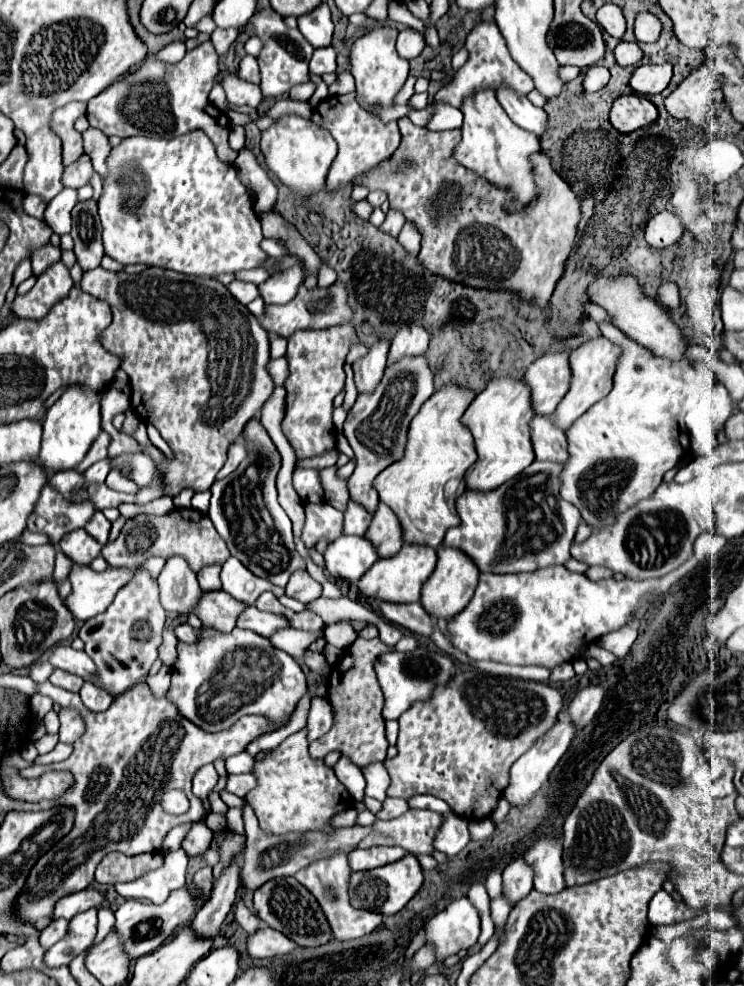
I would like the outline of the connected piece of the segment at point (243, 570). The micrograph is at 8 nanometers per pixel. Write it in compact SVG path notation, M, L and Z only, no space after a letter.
M230 556L226 560L226 564L222 566L220 572L220 580L222 580L222 590L228 592L232 598L254 606L258 596L266 590L273 592L278 598L285 594L285 589L273 585L268 580L262 580L258 576L254 576L238 558Z

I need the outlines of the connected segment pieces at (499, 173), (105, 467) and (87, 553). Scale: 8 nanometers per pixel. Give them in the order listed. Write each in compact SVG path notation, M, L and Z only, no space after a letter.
M482 90L470 96L460 110L464 114L462 140L454 148L454 158L458 160L458 164L472 170L476 176L488 180L490 184L510 190L516 210L522 210L538 200L540 188L534 180L534 168L530 160L534 152L540 152L538 138L532 132L518 128L508 118L492 90Z
M107 457L106 460L100 460L100 462L96 462L96 464L92 464L86 472L82 472L82 476L84 476L84 484L82 484L82 488L86 490L90 484L102 484L104 482L104 478L106 478L106 474L108 474L108 470L110 470L110 458Z
M74 530L58 542L58 550L64 552L72 562L88 566L96 556L100 556L102 546L84 530Z

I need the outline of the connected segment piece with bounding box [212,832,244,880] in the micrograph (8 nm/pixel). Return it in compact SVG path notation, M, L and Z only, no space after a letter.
M220 832L220 834L214 834L212 846L220 850L220 862L216 868L213 868L213 878L217 880L222 870L234 859L234 852L244 848L244 836L232 834L232 832Z

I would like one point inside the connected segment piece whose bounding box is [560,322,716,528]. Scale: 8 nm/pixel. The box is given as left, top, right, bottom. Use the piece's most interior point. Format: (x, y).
(619, 451)

